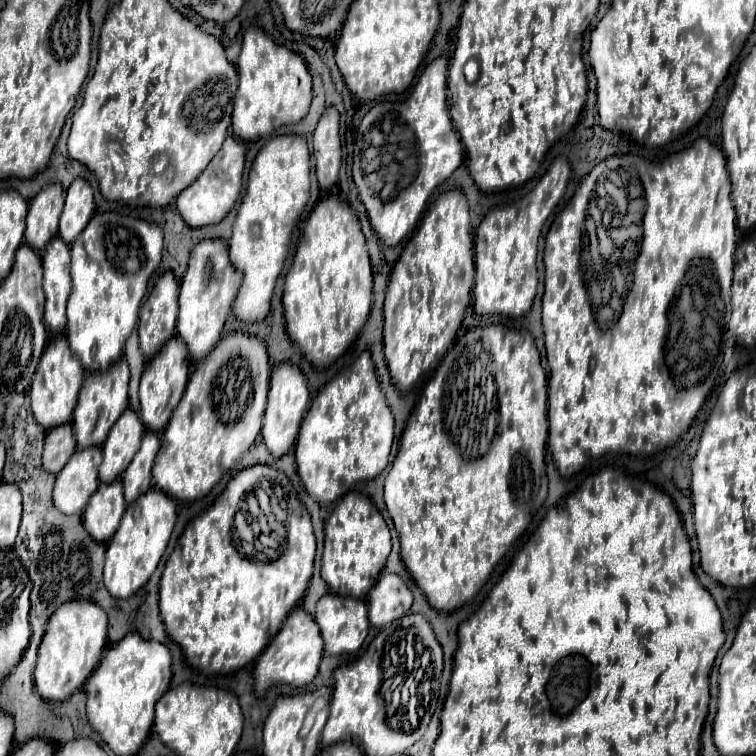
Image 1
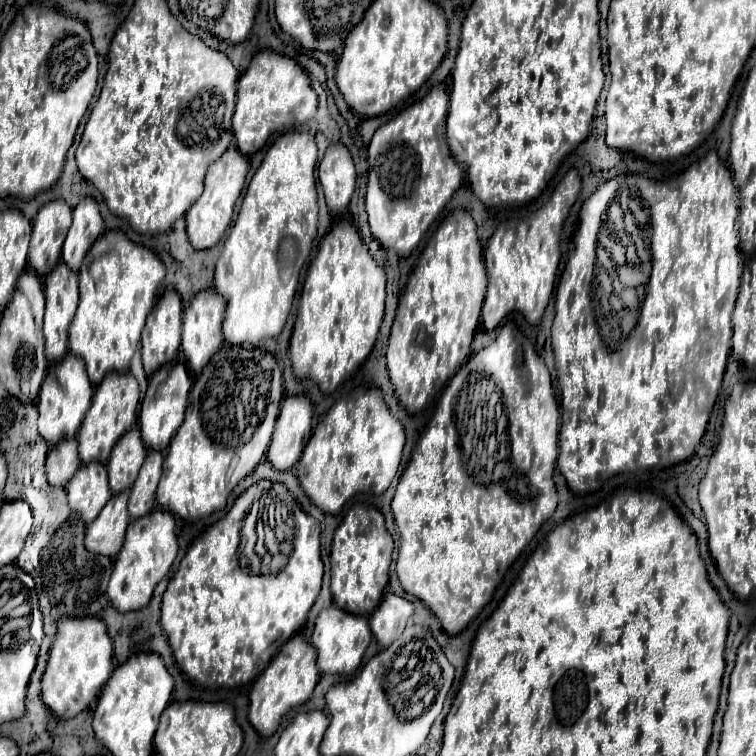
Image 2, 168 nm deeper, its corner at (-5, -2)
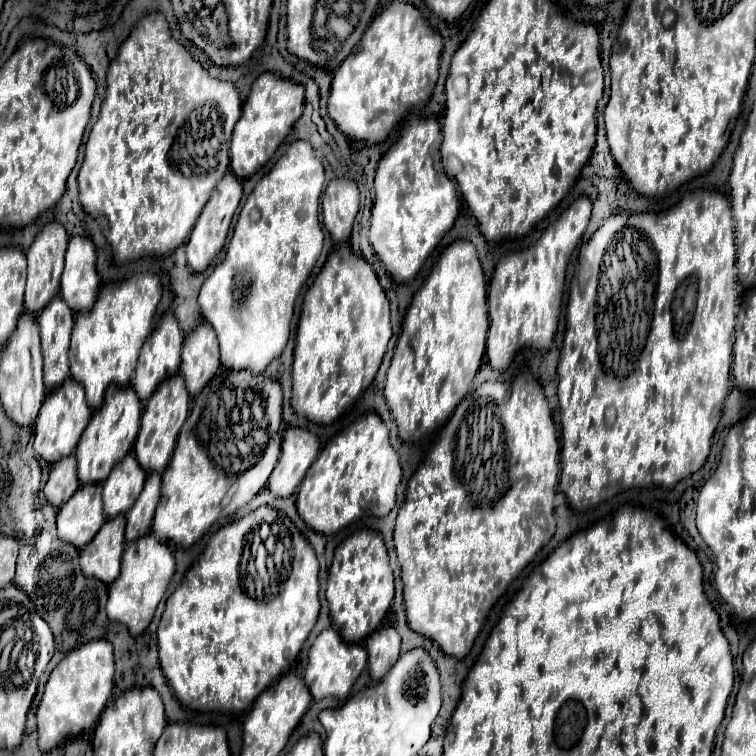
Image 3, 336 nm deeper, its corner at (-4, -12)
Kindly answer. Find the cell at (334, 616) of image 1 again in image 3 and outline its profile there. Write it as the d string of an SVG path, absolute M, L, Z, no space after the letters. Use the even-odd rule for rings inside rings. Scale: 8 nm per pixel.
M334 628L320 632L320 636L316 638L316 642L312 644L312 648L308 652L308 666L304 670L304 682L306 682L308 690L312 692L314 700L320 700L320 698L326 698L326 696L346 698L350 694L356 678L364 670L366 658L368 656L366 656L364 646L344 642L342 636Z

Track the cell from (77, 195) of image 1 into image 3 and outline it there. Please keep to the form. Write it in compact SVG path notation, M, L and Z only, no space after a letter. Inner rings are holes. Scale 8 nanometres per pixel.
M90 236L70 238L60 280L60 294L74 312L86 312L96 300L96 292L100 286L96 258L96 244Z

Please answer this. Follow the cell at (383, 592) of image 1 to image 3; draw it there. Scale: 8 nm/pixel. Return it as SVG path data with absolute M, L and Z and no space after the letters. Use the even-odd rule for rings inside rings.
M382 626L366 638L368 668L372 680L380 680L400 656L400 634L392 626Z

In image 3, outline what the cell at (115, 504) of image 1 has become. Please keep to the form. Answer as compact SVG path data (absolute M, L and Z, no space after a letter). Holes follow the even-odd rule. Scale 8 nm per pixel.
M114 516L104 522L100 532L80 550L80 566L86 576L112 582L120 574L120 558L124 552L126 516Z

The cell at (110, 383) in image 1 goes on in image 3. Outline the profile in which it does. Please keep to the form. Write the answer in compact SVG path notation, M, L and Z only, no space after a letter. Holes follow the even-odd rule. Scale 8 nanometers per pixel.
M112 386L106 392L102 406L96 410L96 414L92 414L92 420L86 426L76 448L80 484L96 484L108 478L112 468L130 452L136 440L136 432L140 430L140 416L142 416L142 402L132 386L124 388Z

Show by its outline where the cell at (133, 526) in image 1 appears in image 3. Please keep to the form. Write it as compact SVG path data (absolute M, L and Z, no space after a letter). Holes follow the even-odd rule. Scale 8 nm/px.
M152 532L132 540L126 544L126 550L122 554L122 572L110 586L110 614L108 618L114 622L124 624L132 636L138 636L148 628L152 622L152 616L156 612L156 606L166 592L172 576L174 576L174 556L166 542L158 540Z

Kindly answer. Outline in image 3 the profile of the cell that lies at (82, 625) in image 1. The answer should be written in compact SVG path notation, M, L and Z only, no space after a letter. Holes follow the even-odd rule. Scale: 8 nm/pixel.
M104 638L90 640L76 650L68 652L62 662L52 670L42 702L38 706L38 746L50 750L84 732L88 732L100 718L114 688L114 652L112 644Z

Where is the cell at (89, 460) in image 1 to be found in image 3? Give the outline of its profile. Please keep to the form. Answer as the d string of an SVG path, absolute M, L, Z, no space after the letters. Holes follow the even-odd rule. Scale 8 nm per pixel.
M84 484L58 510L58 536L82 548L104 524L102 484Z

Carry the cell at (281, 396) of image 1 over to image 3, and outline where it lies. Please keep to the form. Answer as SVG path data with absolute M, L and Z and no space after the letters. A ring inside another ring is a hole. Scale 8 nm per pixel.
M288 428L284 432L280 458L268 480L268 488L276 496L292 496L312 460L316 460L318 450L320 442L312 432L302 428Z

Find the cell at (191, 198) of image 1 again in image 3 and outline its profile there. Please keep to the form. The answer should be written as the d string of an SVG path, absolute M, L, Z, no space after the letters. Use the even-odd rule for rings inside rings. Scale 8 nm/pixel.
M228 172L216 186L216 190L212 192L212 196L208 198L206 206L202 208L202 214L198 216L194 228L192 228L192 234L188 238L188 244L186 244L186 258L188 258L188 266L192 272L202 272L206 270L206 266L220 254L224 242L226 242L226 236L228 236L228 230L230 230L230 222L232 222L232 216L240 204L240 198L242 198L242 184L240 180Z

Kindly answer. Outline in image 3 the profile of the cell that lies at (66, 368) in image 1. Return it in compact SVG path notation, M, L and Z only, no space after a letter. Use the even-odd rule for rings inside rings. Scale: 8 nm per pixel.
M68 378L60 388L54 388L52 392L48 392L40 408L40 416L36 418L36 424L34 424L34 452L50 464L54 464L64 456L70 456L84 428L88 426L90 416L92 416L92 408L88 408L88 402L84 400L84 386Z

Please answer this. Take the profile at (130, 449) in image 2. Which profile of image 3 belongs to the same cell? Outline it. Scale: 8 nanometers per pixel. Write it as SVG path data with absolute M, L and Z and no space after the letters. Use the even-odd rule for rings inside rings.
M128 452L120 464L110 472L108 480L104 480L104 514L106 518L112 518L120 512L128 512L136 498L140 496L144 488L146 472L140 468L136 456Z

